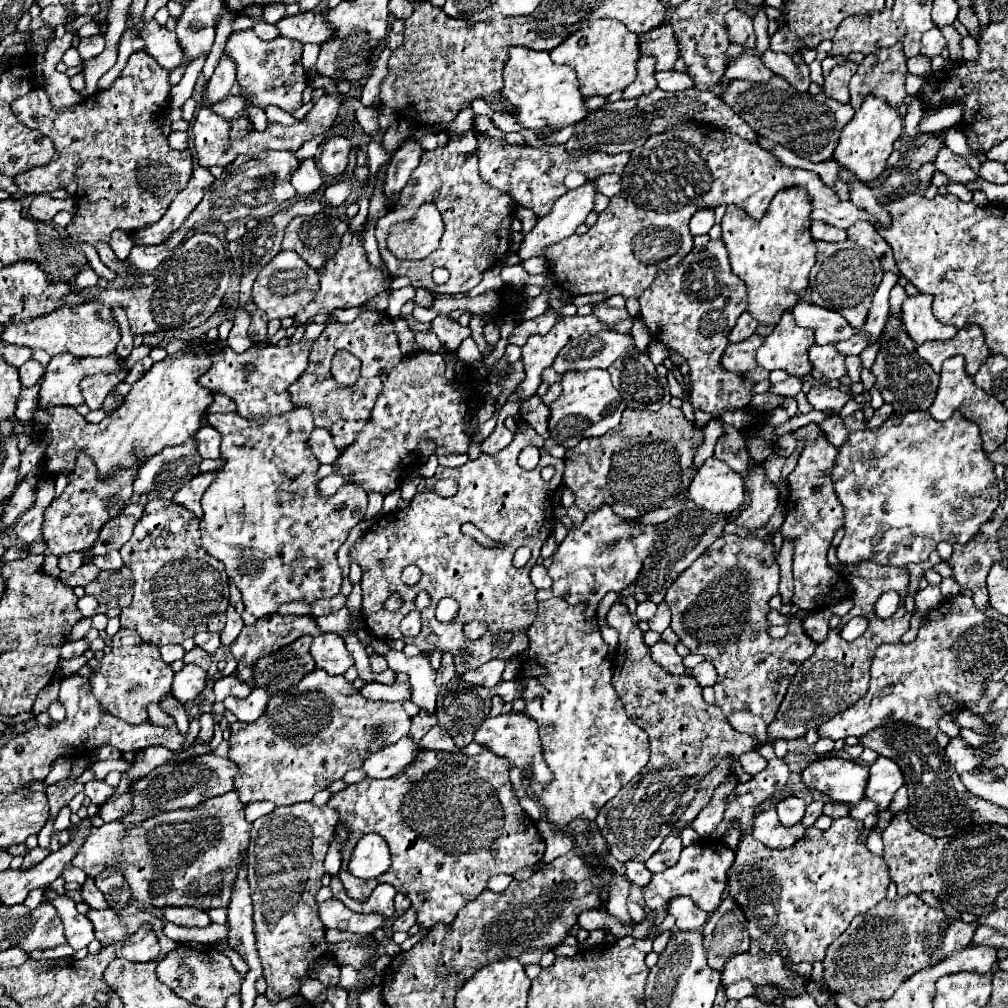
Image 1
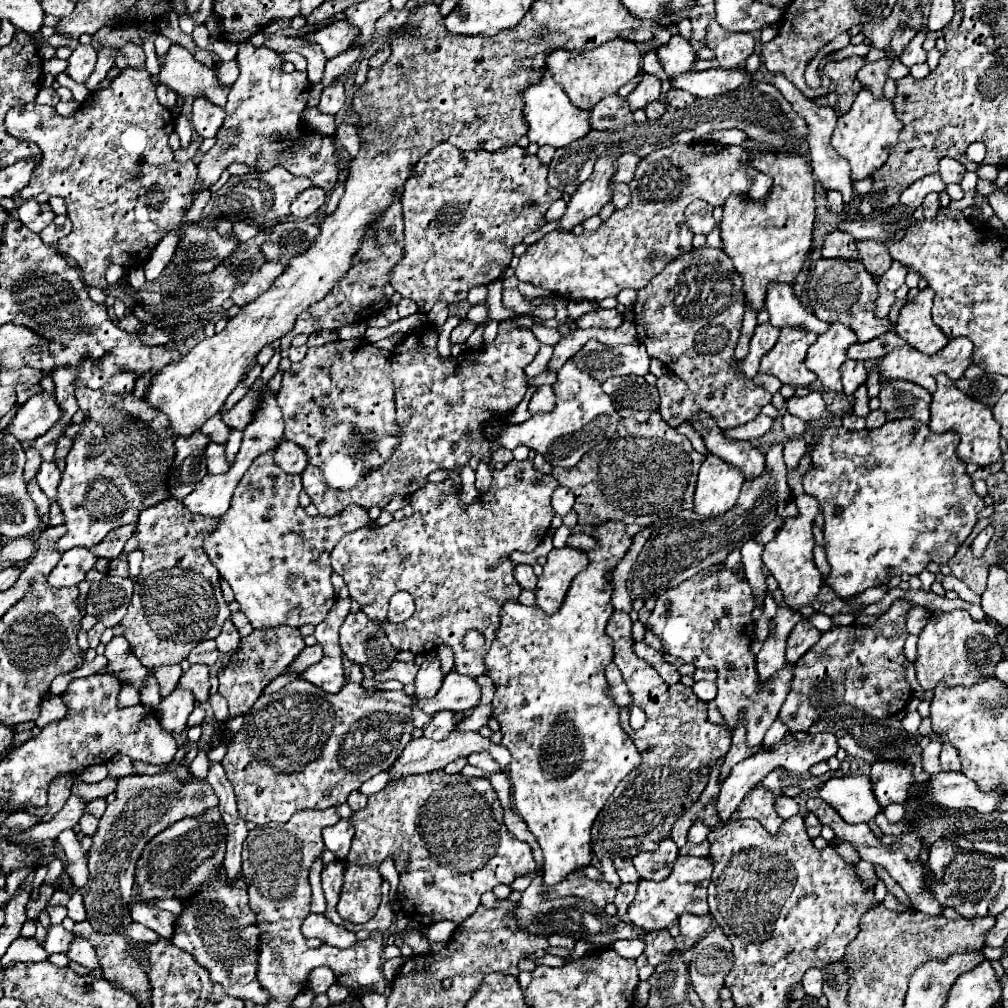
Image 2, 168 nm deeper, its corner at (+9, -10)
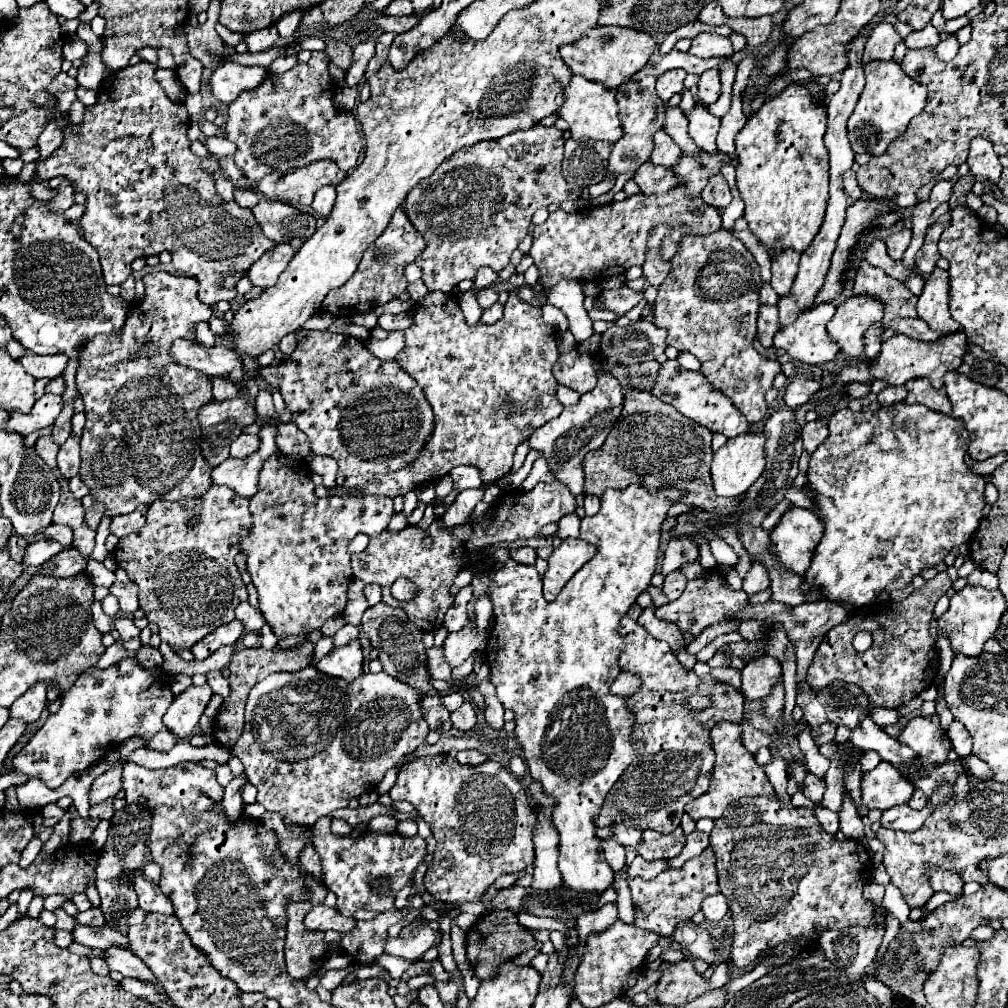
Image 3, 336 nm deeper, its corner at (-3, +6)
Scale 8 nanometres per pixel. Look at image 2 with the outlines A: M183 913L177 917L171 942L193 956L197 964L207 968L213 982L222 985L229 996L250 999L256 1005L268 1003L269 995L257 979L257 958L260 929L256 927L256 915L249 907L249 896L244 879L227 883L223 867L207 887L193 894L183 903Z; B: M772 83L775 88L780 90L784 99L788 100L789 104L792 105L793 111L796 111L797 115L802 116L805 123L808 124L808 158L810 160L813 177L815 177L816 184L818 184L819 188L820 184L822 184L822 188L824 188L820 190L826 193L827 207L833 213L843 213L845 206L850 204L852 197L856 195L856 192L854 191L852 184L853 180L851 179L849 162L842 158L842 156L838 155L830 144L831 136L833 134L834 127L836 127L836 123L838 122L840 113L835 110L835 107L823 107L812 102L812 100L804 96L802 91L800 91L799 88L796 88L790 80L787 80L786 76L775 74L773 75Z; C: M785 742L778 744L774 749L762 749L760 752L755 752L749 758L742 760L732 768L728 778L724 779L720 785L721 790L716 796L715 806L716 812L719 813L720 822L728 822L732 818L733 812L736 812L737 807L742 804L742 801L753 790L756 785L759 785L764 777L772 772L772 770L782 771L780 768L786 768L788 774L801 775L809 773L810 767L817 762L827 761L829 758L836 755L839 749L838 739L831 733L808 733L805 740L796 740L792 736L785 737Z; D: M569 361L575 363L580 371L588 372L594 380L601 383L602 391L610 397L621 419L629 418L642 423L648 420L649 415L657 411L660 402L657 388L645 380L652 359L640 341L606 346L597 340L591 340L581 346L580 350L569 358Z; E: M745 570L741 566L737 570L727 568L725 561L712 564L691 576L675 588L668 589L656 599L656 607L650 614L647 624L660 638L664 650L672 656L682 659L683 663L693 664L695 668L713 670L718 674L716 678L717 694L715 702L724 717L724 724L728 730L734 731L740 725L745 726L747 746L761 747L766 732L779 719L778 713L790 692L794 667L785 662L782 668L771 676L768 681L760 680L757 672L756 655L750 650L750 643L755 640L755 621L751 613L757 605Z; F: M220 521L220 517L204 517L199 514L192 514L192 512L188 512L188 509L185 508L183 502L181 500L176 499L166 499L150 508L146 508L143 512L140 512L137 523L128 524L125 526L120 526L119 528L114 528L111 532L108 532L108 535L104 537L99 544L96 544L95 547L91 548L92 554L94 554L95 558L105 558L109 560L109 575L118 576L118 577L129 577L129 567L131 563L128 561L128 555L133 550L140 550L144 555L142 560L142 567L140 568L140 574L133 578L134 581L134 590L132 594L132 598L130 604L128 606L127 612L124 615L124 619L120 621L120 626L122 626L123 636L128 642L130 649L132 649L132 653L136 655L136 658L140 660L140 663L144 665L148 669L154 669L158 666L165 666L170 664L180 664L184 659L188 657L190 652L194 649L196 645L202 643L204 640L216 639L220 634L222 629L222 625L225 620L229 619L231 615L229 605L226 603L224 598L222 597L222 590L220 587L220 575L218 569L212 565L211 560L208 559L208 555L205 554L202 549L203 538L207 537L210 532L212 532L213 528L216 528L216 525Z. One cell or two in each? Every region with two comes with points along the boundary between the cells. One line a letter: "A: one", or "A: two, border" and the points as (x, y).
A: one
B: two, border (825, 192), (827, 190), (837, 191), (845, 205)
C: one
D: two, border (644, 377), (634, 374), (627, 376), (612, 375), (601, 383)
E: one
F: two, border (136, 523), (134, 530), (123, 545), (122, 551), (109, 561)

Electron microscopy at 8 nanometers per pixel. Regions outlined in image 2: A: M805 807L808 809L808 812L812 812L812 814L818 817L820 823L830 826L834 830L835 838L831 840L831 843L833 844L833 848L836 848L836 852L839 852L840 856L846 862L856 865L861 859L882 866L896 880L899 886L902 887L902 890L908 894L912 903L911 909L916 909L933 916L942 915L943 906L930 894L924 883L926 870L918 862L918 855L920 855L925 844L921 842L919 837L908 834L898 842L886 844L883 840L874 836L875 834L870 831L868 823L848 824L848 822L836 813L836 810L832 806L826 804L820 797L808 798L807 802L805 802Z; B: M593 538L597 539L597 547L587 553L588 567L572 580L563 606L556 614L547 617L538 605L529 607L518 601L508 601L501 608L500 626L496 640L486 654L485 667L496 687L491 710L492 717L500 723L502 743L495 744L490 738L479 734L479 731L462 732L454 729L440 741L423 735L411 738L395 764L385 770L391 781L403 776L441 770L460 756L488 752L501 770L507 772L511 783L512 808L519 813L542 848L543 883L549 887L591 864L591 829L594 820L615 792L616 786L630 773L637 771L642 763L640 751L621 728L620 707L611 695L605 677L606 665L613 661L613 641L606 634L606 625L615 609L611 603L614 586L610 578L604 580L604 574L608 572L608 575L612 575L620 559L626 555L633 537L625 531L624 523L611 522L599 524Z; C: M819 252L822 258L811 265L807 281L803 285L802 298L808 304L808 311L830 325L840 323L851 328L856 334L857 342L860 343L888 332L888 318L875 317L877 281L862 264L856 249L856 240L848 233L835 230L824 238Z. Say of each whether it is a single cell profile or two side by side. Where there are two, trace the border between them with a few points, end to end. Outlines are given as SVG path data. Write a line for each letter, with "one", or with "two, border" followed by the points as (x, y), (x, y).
A: two, border (835, 838), (837, 837), (849, 842), (861, 858)
B: two, border (501, 744), (509, 751), (511, 756), (506, 770)
C: two, border (822, 258), (841, 258), (859, 259)

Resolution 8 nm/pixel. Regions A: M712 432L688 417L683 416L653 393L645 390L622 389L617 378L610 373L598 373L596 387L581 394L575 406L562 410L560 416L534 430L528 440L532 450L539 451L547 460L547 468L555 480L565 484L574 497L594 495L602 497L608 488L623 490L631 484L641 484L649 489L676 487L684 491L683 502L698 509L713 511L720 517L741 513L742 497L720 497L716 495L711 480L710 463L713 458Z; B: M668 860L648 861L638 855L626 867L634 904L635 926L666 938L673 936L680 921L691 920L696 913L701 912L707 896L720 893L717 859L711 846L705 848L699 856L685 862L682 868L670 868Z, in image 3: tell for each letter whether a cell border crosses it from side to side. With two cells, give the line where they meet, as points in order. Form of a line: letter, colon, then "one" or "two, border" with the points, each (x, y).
A: two, border (625, 389), (618, 419), (603, 443), (592, 449), (582, 460), (583, 493)
B: two, border (670, 868), (648, 879), (637, 877), (629, 881)

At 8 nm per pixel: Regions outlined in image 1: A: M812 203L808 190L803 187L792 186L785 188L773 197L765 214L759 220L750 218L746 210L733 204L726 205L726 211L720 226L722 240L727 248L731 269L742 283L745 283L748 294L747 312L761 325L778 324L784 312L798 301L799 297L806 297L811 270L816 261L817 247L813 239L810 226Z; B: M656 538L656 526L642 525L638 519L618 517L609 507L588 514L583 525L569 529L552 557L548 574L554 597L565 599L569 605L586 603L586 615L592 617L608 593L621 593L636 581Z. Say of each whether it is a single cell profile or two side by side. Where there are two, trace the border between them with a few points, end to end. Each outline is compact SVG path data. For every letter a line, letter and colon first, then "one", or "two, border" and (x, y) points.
A: one
B: one

